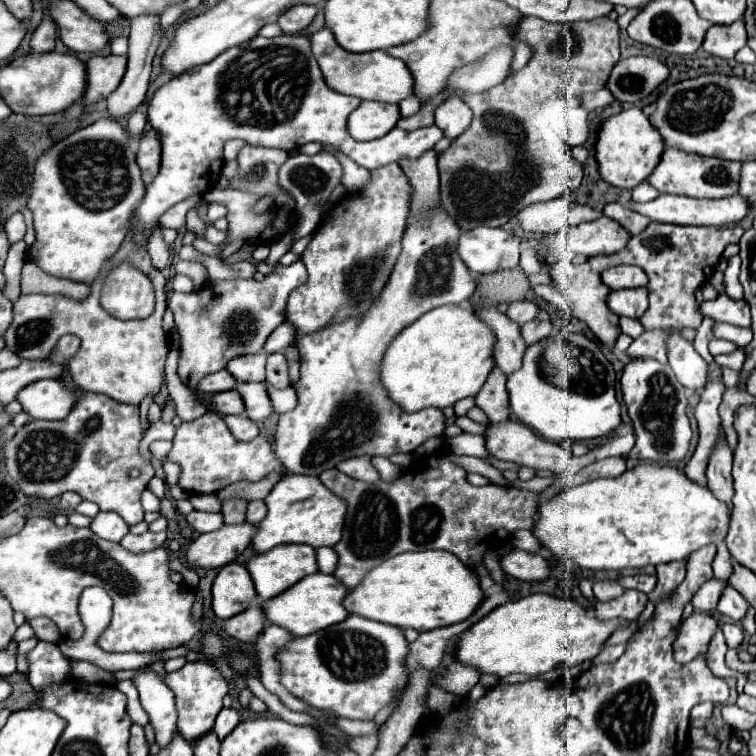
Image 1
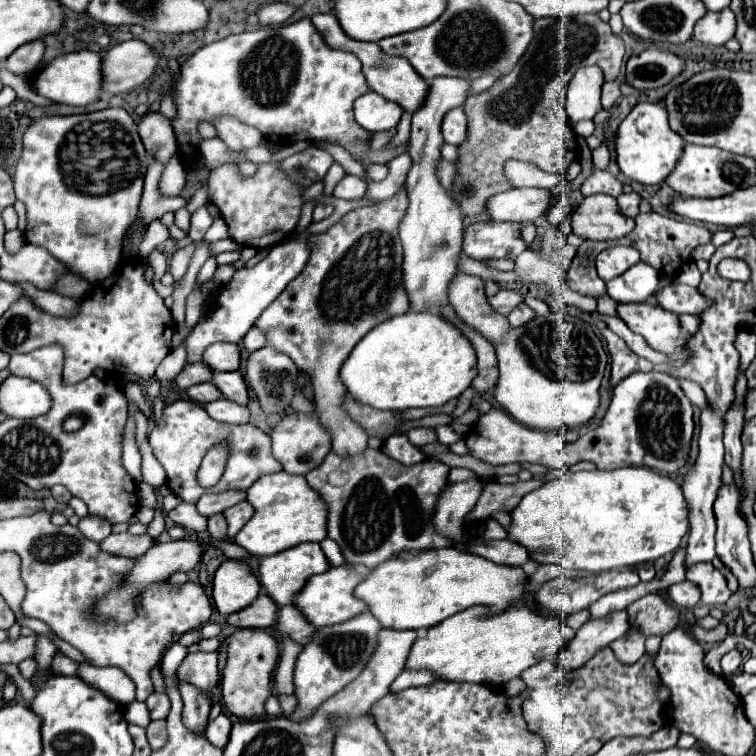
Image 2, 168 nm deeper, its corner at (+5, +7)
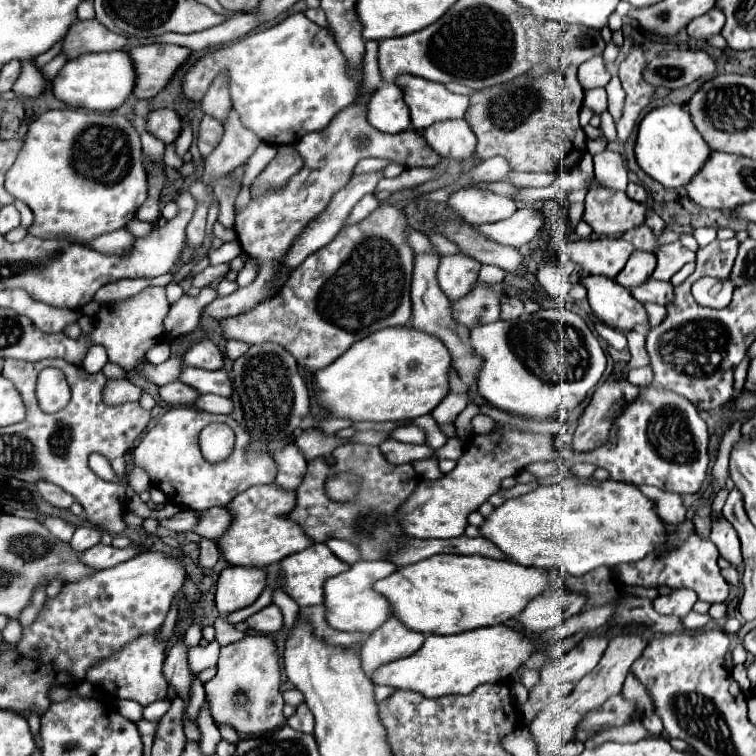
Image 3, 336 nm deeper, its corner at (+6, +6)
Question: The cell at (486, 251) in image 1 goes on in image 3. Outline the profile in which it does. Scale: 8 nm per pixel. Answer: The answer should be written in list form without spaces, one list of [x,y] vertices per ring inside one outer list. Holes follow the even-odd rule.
[[[517,209],[509,219],[481,225],[479,231],[491,241],[507,247],[521,247],[529,243],[545,227],[543,213],[537,209]]]

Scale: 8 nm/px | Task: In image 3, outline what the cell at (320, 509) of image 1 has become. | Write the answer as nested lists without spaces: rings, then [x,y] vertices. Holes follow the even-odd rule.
[[[277,485],[253,486],[237,495],[226,507],[233,515],[227,531],[215,539],[221,555],[229,565],[269,567],[281,559],[307,549],[313,541],[299,533],[297,525],[287,521],[287,513],[295,503],[295,493],[283,493]]]

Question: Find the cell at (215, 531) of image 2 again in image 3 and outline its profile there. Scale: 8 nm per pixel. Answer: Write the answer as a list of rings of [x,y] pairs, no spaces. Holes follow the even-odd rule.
[[[201,539],[199,549],[201,549],[201,553],[199,553],[199,563],[201,563],[201,567],[203,567],[203,569],[211,569],[211,567],[217,563],[217,559],[219,559],[217,543],[211,541],[211,539]]]

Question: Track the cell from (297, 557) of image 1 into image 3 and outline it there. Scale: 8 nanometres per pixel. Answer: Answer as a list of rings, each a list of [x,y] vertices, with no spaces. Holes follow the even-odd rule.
[[[313,543],[307,549],[291,555],[279,563],[279,569],[283,569],[283,573],[285,573],[283,591],[289,593],[289,597],[293,597],[301,609],[311,607],[311,605],[321,605],[323,603],[323,583],[329,577],[335,577],[335,575],[347,571],[349,567],[351,565],[337,559],[325,543]]]

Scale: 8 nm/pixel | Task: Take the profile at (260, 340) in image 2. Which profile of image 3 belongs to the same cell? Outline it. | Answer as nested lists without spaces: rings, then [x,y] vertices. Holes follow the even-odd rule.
[[[227,341],[225,349],[223,349],[223,355],[225,355],[227,359],[237,359],[237,357],[241,357],[243,353],[247,353],[247,349],[249,349],[249,345],[243,343],[243,341]]]

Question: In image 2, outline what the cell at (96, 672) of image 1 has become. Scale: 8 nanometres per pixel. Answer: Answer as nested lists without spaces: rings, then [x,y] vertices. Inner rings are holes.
[[[56,652],[54,660],[52,660],[52,670],[60,672],[60,674],[76,674],[78,672],[78,662],[74,662],[72,658],[68,658],[62,652]]]

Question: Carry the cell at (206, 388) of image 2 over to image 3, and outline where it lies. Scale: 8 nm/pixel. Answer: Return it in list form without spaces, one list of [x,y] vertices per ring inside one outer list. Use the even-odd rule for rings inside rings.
[[[171,381],[159,387],[159,397],[167,405],[193,405],[199,393],[195,393],[191,387],[183,385],[181,381]]]

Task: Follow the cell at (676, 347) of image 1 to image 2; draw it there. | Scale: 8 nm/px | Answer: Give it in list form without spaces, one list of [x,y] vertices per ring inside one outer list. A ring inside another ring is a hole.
[[[628,304],[618,306],[618,316],[630,326],[632,332],[644,336],[648,346],[662,354],[674,354],[688,346],[690,334],[682,330],[678,314],[668,312],[656,304]]]

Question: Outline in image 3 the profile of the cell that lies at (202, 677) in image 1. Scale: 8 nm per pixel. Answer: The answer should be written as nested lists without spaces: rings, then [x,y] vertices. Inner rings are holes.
[[[211,641],[205,647],[201,647],[201,645],[191,647],[189,649],[189,665],[191,665],[191,671],[193,673],[201,673],[203,669],[217,665],[217,657],[219,657],[219,643],[217,641]]]

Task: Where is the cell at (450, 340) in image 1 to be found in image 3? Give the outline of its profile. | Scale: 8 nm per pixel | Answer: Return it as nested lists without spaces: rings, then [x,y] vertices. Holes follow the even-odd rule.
[[[387,327],[367,335],[365,339],[353,343],[341,357],[331,365],[313,373],[313,383],[317,387],[315,401],[323,409],[325,417],[341,417],[353,423],[357,421],[403,421],[427,415],[439,405],[439,401],[449,393],[447,371],[451,367],[451,355],[447,347],[429,333],[425,335],[413,327]]]

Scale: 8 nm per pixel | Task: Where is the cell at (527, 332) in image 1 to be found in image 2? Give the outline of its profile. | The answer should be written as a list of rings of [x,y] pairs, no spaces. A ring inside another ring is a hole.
[[[520,304],[520,308],[514,308],[514,310],[508,314],[508,322],[510,322],[512,328],[518,328],[518,326],[528,324],[534,316],[536,316],[536,312],[534,312],[532,308],[528,308],[526,304]]]

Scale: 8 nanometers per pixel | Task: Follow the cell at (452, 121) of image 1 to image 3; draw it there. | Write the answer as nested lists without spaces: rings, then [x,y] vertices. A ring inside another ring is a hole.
[[[441,121],[424,130],[416,130],[427,139],[427,143],[441,157],[449,157],[453,161],[463,161],[473,157],[477,137],[467,125],[467,121]]]

